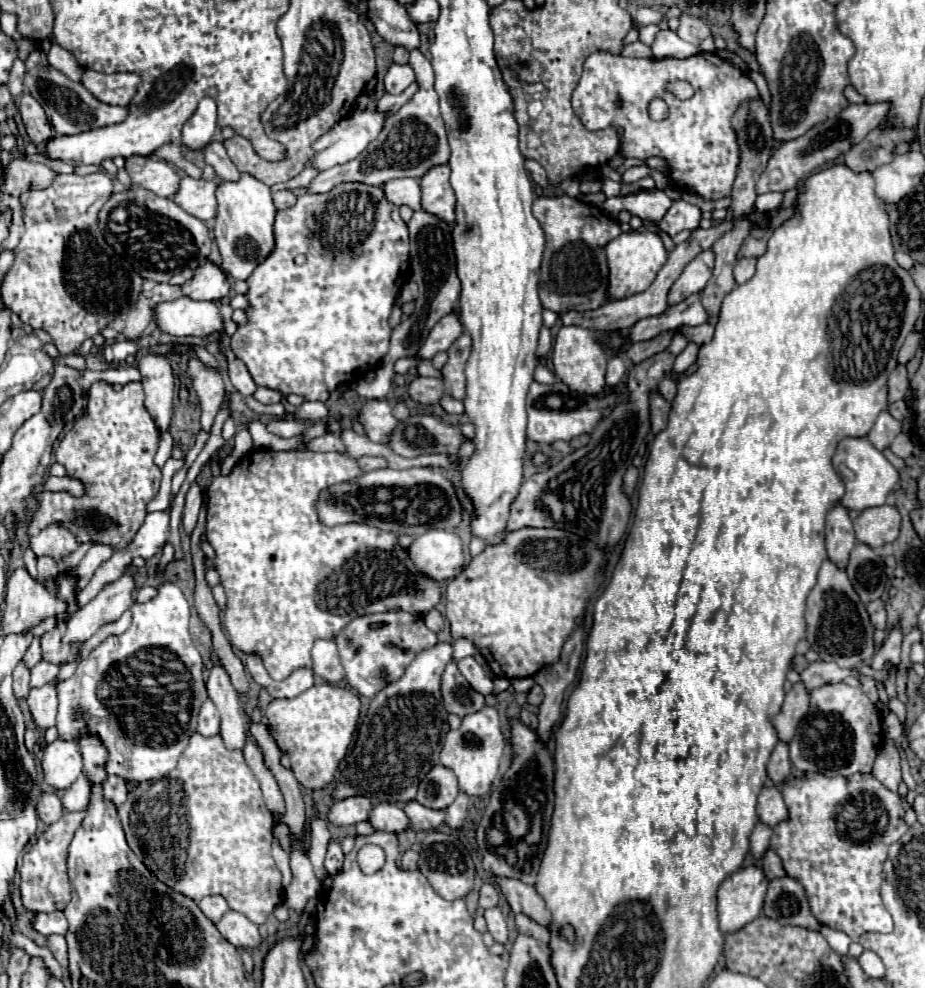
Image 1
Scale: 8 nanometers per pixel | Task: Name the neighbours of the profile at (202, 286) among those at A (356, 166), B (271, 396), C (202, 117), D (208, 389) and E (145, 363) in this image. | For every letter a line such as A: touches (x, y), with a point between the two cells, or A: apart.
A: apart
B: apart
C: apart
D: apart
E: apart

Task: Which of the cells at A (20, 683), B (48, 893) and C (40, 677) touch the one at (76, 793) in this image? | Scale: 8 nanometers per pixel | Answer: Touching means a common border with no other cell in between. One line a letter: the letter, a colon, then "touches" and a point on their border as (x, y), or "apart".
A: apart
B: touches (74, 811)
C: apart

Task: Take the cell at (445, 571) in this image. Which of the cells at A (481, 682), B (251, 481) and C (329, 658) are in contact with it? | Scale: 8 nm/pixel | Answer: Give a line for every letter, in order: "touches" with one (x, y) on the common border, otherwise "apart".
A: apart
B: touches (421, 571)
C: apart

